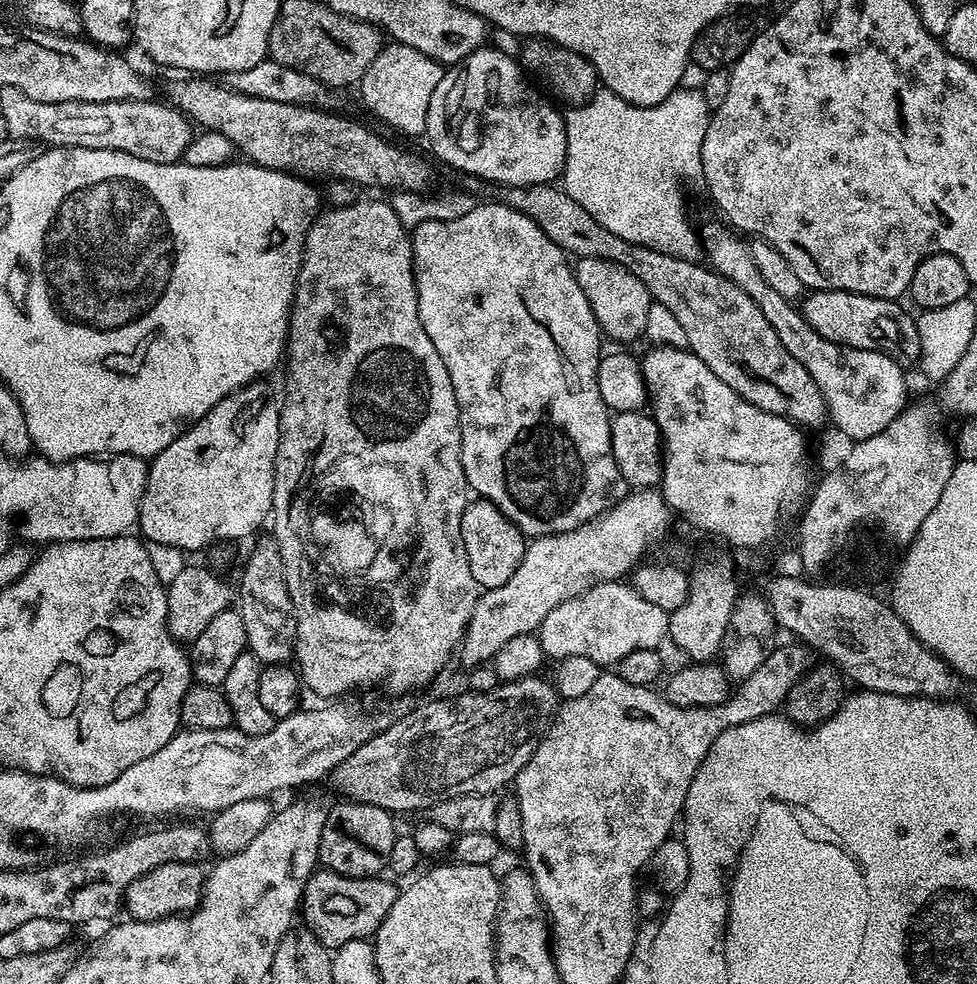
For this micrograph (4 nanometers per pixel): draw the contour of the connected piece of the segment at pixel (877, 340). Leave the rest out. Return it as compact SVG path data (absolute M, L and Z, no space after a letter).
M826 288L809 291L803 304L802 315L806 323L830 342L847 348L881 352L897 362L915 361L919 357L920 339L916 321L910 316L908 320L907 314L895 300Z

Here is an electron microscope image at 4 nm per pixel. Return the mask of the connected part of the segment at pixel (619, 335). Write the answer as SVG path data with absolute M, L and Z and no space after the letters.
M579 257L575 261L574 271L582 294L594 310L594 318L600 323L600 331L612 340L636 340L646 333L646 322L650 318L650 306L654 302L652 293L620 264L602 258Z

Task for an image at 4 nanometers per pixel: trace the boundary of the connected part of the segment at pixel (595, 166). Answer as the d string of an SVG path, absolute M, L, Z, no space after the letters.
M600 88L597 89L596 95L592 97L589 103L577 104L569 107L567 111L563 113L563 118L566 126L566 138L568 139L568 159L564 161L562 169L562 187L568 196L574 198L578 202L578 206L582 206L586 210L586 214L590 214L598 222L602 222L602 226L606 226L606 230L610 230L610 234L618 234L618 238L622 238L626 242L641 244L646 248L653 248L662 254L677 256L683 260L699 261L702 256L702 240L698 235L697 229L695 232L688 225L682 182L683 180L694 179L697 181L701 177L702 141L711 120L710 109L701 89L686 90L686 88L679 88L668 95L662 102L652 107L638 107L622 98L618 98L612 91Z

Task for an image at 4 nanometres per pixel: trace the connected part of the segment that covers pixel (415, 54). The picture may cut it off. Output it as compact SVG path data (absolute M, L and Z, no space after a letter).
M395 42L385 43L384 47L370 62L366 74L358 85L364 104L384 124L405 132L408 136L425 135L428 126L428 113L433 111L434 90L438 90L445 69L426 54Z

